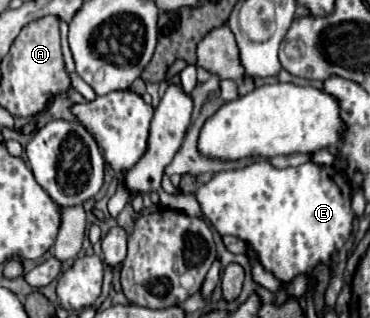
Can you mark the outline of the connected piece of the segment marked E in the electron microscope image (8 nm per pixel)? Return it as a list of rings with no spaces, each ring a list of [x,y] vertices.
[[[261,160],[247,168],[223,170],[217,172],[209,184],[199,186],[195,196],[201,212],[211,220],[219,234],[231,234],[245,240],[259,254],[263,268],[271,270],[283,282],[289,282],[297,274],[311,274],[319,262],[329,264],[331,256],[351,236],[351,186],[339,170],[333,168],[331,176],[331,168],[319,166],[315,162],[275,168],[269,160]]]

